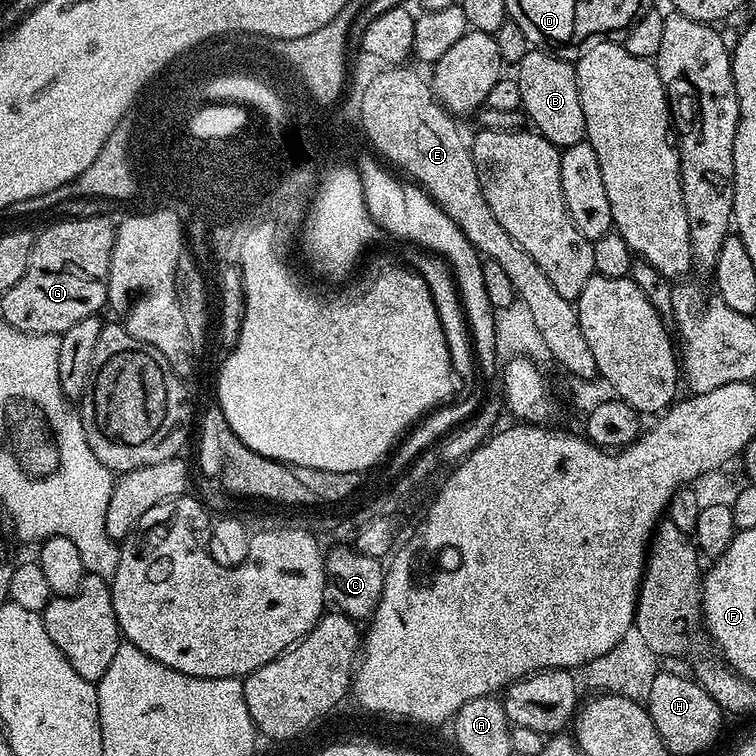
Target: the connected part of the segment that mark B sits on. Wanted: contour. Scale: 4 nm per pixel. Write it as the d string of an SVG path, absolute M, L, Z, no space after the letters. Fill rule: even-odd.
M529 50L514 68L514 79L518 82L518 90L522 90L522 109L530 121L531 127L561 150L585 143L584 115L582 102L578 98L578 82L576 69L571 63L563 60L563 55L553 54L548 50Z

